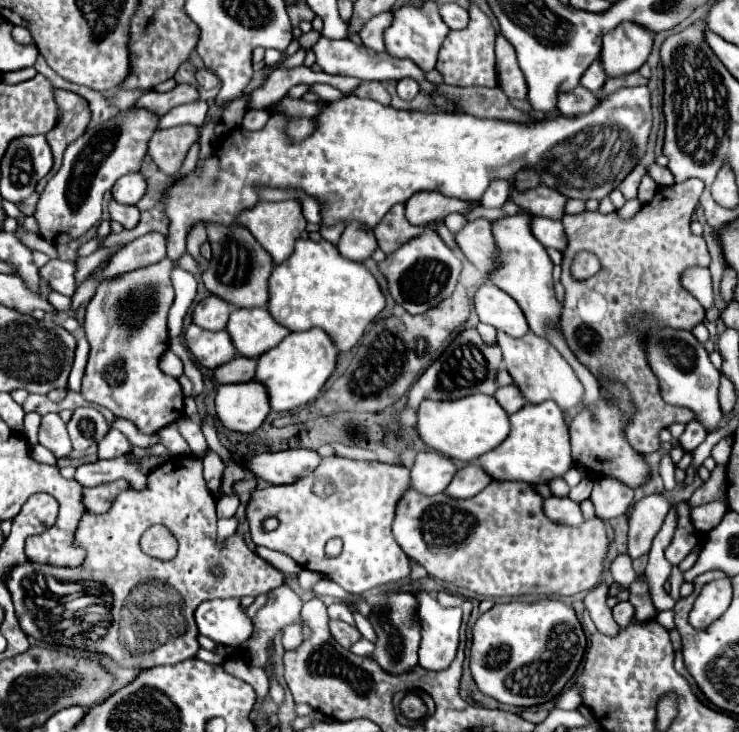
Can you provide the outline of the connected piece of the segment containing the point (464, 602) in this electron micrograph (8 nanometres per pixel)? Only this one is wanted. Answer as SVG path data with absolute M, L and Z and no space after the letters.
M440 591L438 593L438 601L444 605L444 607L462 607L464 611L464 619L462 619L462 633L466 629L466 623L468 623L468 617L470 617L470 611L472 611L472 603L464 597L456 597L456 595L450 595L446 591Z

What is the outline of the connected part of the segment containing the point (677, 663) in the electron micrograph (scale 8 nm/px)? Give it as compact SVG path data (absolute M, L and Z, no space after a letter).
M677 651L675 653L675 660L674 660L674 668L675 670L681 674L690 684L694 694L698 697L698 699L705 704L706 706L717 710L717 708L715 706L712 705L712 703L710 703L705 697L704 695L702 695L700 689L698 688L698 686L696 685L694 679L692 678L692 676L688 673L685 665L684 665L684 660L683 660L683 655L681 653L681 651Z

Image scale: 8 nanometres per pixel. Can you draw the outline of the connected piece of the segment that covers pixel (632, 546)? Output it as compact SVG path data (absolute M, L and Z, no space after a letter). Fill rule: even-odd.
M660 493L648 495L634 505L628 521L628 555L632 559L650 551L654 533L660 531L668 509L670 503Z

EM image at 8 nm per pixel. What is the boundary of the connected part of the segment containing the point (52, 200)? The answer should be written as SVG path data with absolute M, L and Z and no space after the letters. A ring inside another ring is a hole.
M124 109L114 119L102 123L96 129L88 129L68 151L60 171L48 181L36 203L34 219L40 235L52 245L62 245L80 239L98 225L102 215L104 193L126 173L140 171L148 151L148 139L156 131L158 117L144 109Z

